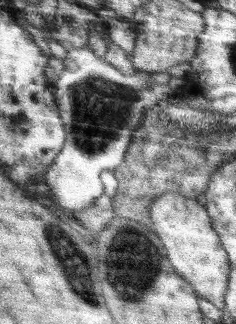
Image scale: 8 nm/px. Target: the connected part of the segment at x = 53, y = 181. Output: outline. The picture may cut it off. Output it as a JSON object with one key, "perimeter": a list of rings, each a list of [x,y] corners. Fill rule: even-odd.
{"perimeter":[[[90,47],[68,51],[63,63],[64,70],[53,82],[53,94],[65,130],[66,146],[44,169],[44,183],[50,188],[49,198],[56,206],[76,212],[88,209],[102,196],[102,172],[113,171],[122,164],[133,131],[141,125],[146,111],[164,112],[170,105],[178,105],[180,98],[172,91],[174,84],[154,83],[150,72],[136,68],[132,75],[124,75]]]}

